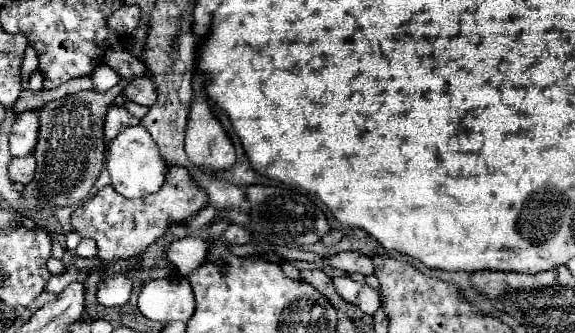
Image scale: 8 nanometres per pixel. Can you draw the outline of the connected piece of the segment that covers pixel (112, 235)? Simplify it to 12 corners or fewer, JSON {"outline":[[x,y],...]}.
{"outline":[[169,166],[161,190],[127,200],[101,188],[71,228],[105,262],[139,256],[205,192]]}

